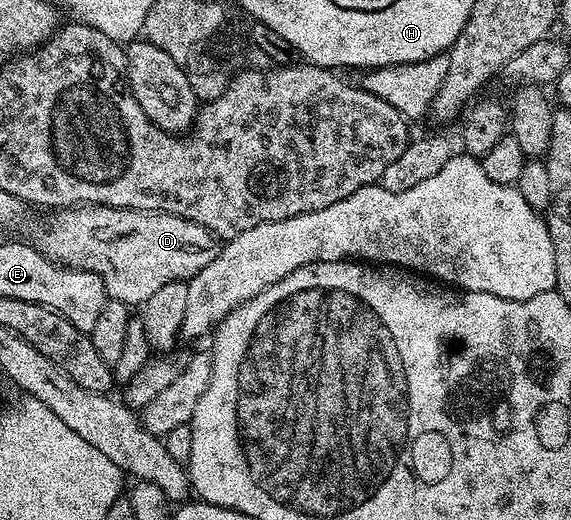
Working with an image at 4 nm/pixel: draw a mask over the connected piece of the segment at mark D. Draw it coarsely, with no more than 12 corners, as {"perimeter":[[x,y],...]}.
{"perimeter":[[54,210],[41,254],[144,305],[215,261],[217,236],[161,211]]}

